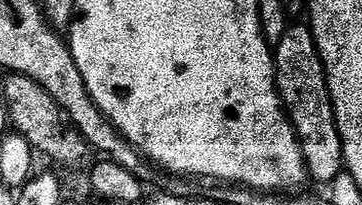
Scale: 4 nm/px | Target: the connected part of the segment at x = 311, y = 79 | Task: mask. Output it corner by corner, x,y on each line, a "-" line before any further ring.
288,24
285,35
281,35
281,39
273,47
273,52
275,55
275,85
279,89
279,97
283,101
283,108
287,111
287,117
295,129
295,134
299,137
299,146
307,164
307,176
312,182
330,183
333,179
337,179
337,175
345,172
343,140
337,131
335,108
331,102
331,92
327,86
327,70
324,69
323,60
315,46
310,24

